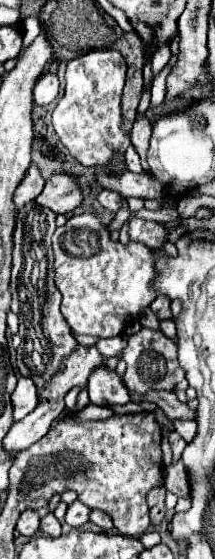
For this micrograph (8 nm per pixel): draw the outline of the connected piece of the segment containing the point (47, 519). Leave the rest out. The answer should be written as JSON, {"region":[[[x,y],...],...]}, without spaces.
{"region":[[[53,513],[41,517],[41,523],[39,523],[39,531],[49,535],[49,537],[59,537],[61,535],[61,523],[55,519]]]}

